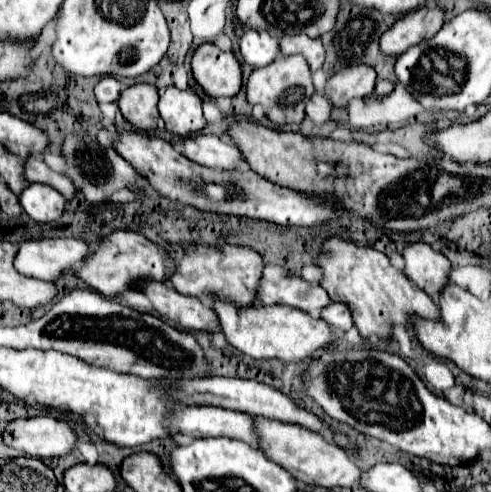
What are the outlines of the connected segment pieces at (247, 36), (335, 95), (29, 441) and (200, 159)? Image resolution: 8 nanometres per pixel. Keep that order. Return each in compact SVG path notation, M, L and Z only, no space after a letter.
M248 29L240 39L242 59L252 67L264 67L276 59L280 53L278 39L274 39L268 31Z
M354 65L334 73L326 81L324 91L334 107L346 107L348 101L354 97L372 95L374 83L376 83L376 71L372 67Z
M42 415L12 421L4 429L4 443L30 457L60 457L72 451L76 435L66 421Z
M196 133L186 137L186 141L182 143L184 151L182 155L186 155L188 159L192 159L194 163L200 163L204 167L212 167L212 169L238 169L240 163L244 161L240 149L228 141L218 139L216 135L204 135L204 133Z

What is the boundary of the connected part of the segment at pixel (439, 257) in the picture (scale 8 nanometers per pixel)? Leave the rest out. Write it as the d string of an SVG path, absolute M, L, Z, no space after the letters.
M426 243L408 245L404 249L404 261L406 261L404 267L406 277L434 299L450 283L448 279L448 273L452 269L450 261L440 251L434 251Z

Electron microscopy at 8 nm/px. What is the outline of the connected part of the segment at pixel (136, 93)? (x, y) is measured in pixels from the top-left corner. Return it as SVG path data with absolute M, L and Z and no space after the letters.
M134 85L122 91L120 111L132 129L150 133L158 125L158 89L154 85Z

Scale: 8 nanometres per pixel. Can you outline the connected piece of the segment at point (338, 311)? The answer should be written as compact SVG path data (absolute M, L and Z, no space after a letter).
M332 303L326 309L322 309L322 319L326 323L330 323L332 327L342 329L342 331L350 331L354 327L350 309L344 303Z

